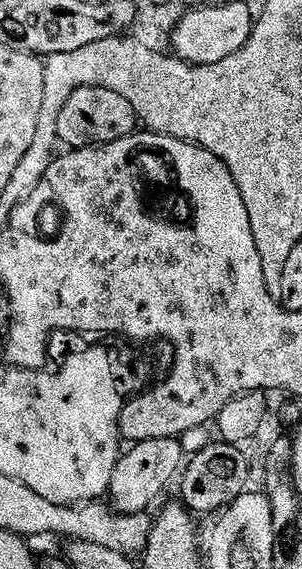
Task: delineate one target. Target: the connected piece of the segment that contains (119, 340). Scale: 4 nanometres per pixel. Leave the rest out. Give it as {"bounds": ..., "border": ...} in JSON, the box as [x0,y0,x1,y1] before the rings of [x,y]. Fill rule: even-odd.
{"bounds":[72,328,177,407],"border":[[[76,328],[72,335],[88,338],[104,350],[113,365],[118,369],[125,368],[125,373],[117,376],[115,390],[119,390],[123,403],[128,407],[145,396],[153,396],[156,388],[173,381],[177,369],[177,348],[169,336],[133,336],[130,332],[117,332],[117,328]]]}

